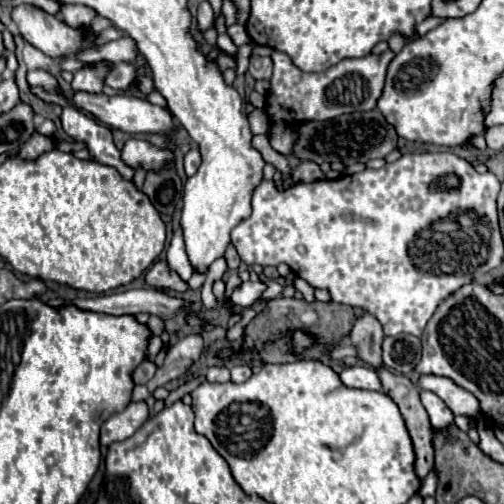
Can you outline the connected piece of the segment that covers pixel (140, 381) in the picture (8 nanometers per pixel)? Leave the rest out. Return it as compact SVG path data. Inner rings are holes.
M148 357L132 371L132 379L134 379L134 385L146 385L156 373L156 363L150 361Z

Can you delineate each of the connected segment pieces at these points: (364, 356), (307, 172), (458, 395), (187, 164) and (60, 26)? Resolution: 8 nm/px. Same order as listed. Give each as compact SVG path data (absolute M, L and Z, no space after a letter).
M364 311L352 331L350 331L350 339L352 343L358 347L358 355L362 361L374 365L374 367L380 367L382 365L382 339L384 339L384 333L382 333L382 325L378 323L378 319Z
M300 163L294 173L292 173L292 179L294 183L308 183L308 181L318 181L322 179L324 173L320 171L320 167L316 163Z
M420 375L418 385L422 389L436 393L448 405L448 409L454 415L466 415L466 417L472 417L472 419L482 417L480 401L470 391L458 387L452 379L436 377L436 375Z
M192 147L188 153L186 153L186 157L184 157L184 169L186 169L186 175L190 177L190 175L194 175L194 171L198 169L198 163L200 163L202 159L200 159L200 151L198 151L198 147Z
M18 5L12 9L12 21L18 25L20 35L32 43L36 49L50 57L74 55L82 43L92 43L92 35L88 39L82 37L82 29L72 29L56 17L34 5Z

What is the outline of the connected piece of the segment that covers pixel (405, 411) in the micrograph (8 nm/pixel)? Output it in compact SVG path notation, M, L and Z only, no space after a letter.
M386 369L380 371L380 381L382 381L382 391L398 405L406 429L410 433L412 445L414 445L414 453L416 453L416 463L414 463L414 471L420 479L420 485L424 483L426 475L432 471L434 467L434 449L432 449L432 435L430 435L430 421L428 415L420 403L420 395L418 389L414 387L414 383L406 377L398 377Z

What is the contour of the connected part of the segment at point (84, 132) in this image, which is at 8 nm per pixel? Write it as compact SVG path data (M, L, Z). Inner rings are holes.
M62 113L62 127L64 131L76 139L88 145L88 151L94 155L94 159L102 165L114 167L118 169L118 173L124 179L134 179L136 169L132 169L130 165L126 165L122 161L122 153L114 147L112 143L112 133L110 129L106 129L104 125L98 127L98 123L88 117L86 113Z

